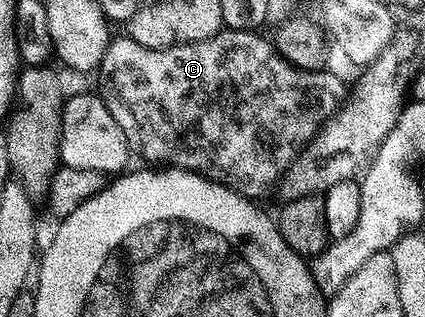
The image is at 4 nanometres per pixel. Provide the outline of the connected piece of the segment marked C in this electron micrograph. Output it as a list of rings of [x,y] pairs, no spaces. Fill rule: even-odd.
[[[222,29],[214,37],[203,39],[197,43],[179,43],[177,47],[147,47],[138,45],[138,41],[121,37],[113,38],[109,42],[106,53],[102,57],[98,68],[100,75],[100,88],[98,94],[110,109],[110,117],[118,121],[118,126],[122,128],[122,133],[126,133],[126,141],[133,152],[136,151],[145,159],[148,165],[163,165],[165,168],[178,167],[181,171],[195,171],[198,175],[203,175],[206,179],[212,179],[216,183],[221,183],[223,187],[228,187],[236,191],[239,195],[257,197],[264,190],[279,183],[281,175],[289,165],[296,160],[301,149],[311,141],[320,131],[321,125],[336,112],[346,95],[346,83],[339,79],[331,69],[322,71],[304,71],[300,67],[295,67],[292,63],[287,63],[275,46],[268,43],[256,31],[230,31]]]

